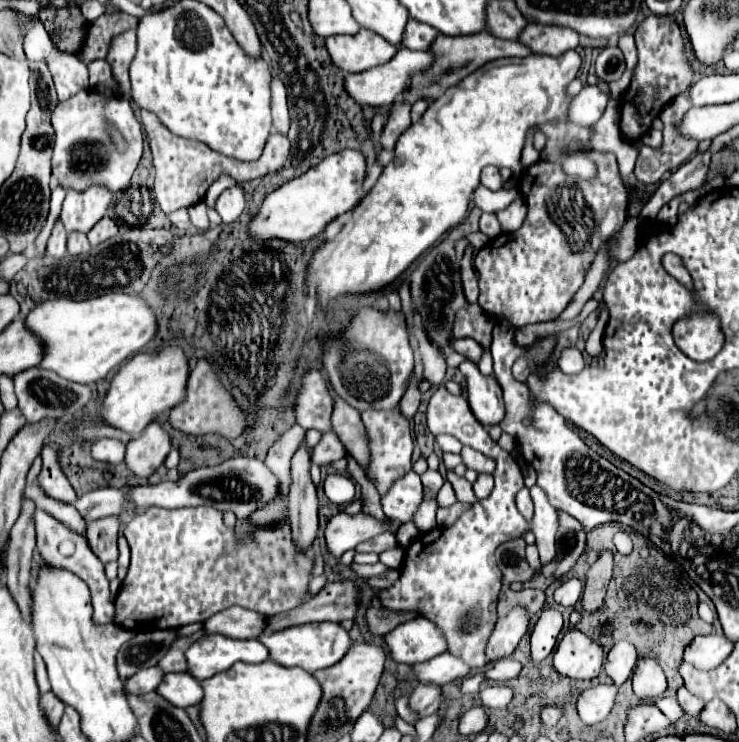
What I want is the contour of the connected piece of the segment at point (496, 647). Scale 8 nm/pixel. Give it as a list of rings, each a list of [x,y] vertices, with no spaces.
[[[522,604],[514,606],[504,618],[498,618],[496,628],[486,646],[488,658],[496,662],[500,658],[510,656],[518,646],[518,642],[524,638],[524,634],[530,630],[530,620],[532,614]]]

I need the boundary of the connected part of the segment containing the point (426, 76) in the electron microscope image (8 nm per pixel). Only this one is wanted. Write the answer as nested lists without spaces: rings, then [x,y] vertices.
[[[476,32],[474,36],[456,36],[456,38],[450,38],[450,36],[438,36],[436,42],[432,44],[432,50],[436,52],[438,60],[434,62],[434,66],[424,72],[424,74],[416,74],[410,82],[410,88],[406,90],[406,94],[402,96],[404,100],[410,100],[414,102],[416,98],[422,98],[422,96],[430,96],[432,100],[436,100],[446,88],[458,84],[464,76],[468,76],[470,72],[478,70],[480,66],[484,66],[486,62],[490,60],[498,60],[498,58],[508,58],[508,56],[518,56],[518,58],[524,58],[524,56],[530,56],[530,48],[524,46],[522,42],[516,42],[516,40],[502,40],[502,38],[496,38],[494,34],[490,32]]]

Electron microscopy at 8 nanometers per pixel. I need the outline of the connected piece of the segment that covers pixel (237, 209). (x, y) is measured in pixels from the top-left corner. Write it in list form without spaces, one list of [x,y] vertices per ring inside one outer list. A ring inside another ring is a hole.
[[[232,186],[228,190],[224,190],[220,194],[220,198],[216,200],[216,212],[220,214],[222,222],[232,224],[240,218],[240,214],[246,208],[246,198],[244,198],[244,190],[240,186]]]

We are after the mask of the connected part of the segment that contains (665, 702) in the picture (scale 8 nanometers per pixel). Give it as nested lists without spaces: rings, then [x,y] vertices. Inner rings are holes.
[[[660,696],[660,698],[654,698],[652,704],[656,704],[672,722],[682,716],[682,708],[680,708],[680,704],[678,704],[675,696]]]

